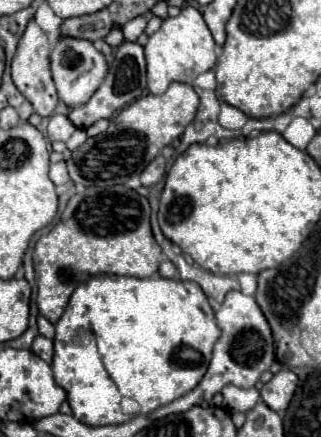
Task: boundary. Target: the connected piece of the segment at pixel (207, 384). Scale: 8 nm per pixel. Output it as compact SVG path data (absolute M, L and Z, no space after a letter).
M229 291L225 301L221 303L221 309L215 313L215 317L217 317L217 325L221 329L221 337L215 343L213 359L209 363L205 377L199 381L199 385L193 391L179 397L177 401L161 407L163 415L185 413L203 401L211 401L211 397L229 383L235 387L241 387L241 389L249 389L259 381L261 373L267 371L271 367L271 363L275 361L273 333L271 333L271 327L265 319L261 307L257 305L255 297L243 295L241 291Z

